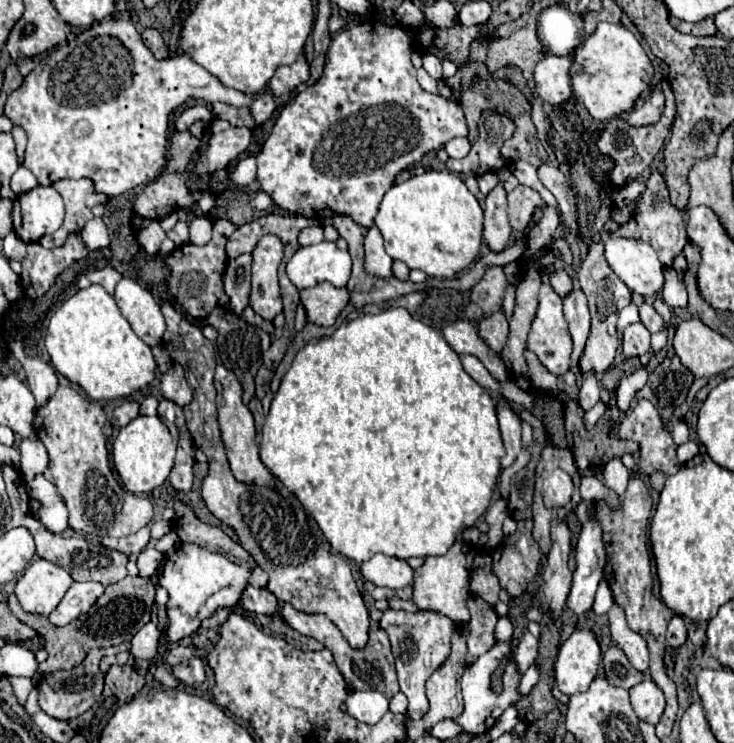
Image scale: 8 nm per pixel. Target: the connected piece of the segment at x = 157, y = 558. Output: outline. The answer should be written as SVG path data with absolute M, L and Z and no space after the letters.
M148 546L140 552L138 556L138 570L140 570L140 576L156 576L160 572L160 566L162 566L162 560L164 556L154 548L154 546Z

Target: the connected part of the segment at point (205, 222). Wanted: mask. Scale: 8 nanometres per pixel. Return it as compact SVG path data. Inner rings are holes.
M200 216L200 218L194 218L192 224L190 224L190 242L196 244L196 246L204 246L208 244L208 240L212 238L212 224L208 218Z

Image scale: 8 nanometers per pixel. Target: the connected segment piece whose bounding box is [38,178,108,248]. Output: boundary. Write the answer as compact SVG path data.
M80 178L80 180L56 180L52 184L60 196L64 198L66 204L66 216L64 216L64 224L56 230L56 234L50 236L42 236L38 242L44 248L56 248L60 244L64 244L66 236L70 232L80 232L82 226L92 218L92 206L96 204L104 204L108 198L104 194L96 194L92 180L88 178Z

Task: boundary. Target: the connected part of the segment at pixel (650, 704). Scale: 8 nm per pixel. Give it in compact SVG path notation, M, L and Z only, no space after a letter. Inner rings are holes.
M646 676L644 682L630 688L630 702L636 712L636 716L644 722L658 724L660 716L664 714L664 694L662 690L652 682L650 676Z

